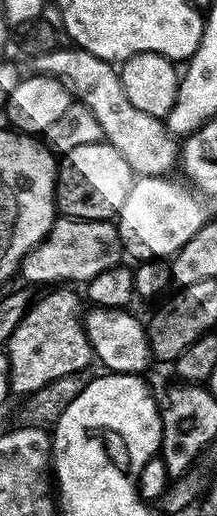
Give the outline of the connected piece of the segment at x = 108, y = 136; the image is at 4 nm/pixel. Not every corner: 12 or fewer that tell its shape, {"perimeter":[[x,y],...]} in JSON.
{"perimeter":[[73,45],[33,56],[92,109],[135,176],[169,176],[179,140],[136,109],[115,64]]}

